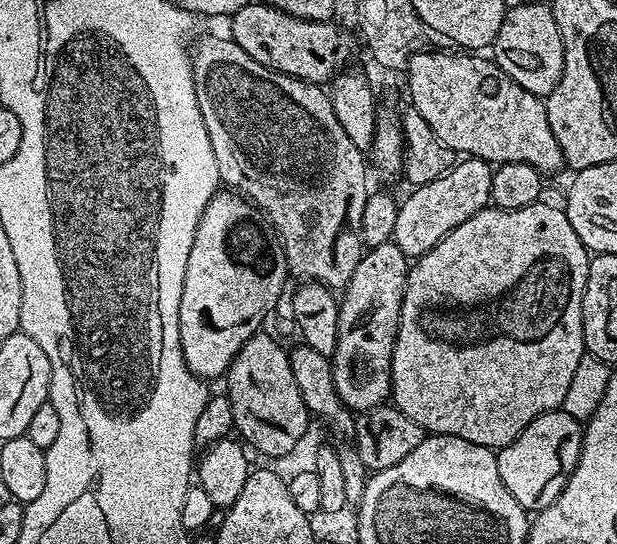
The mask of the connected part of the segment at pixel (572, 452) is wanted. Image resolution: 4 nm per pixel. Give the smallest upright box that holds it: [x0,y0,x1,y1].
[496,411,582,511]

